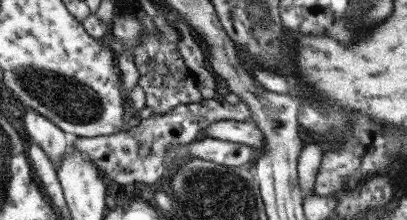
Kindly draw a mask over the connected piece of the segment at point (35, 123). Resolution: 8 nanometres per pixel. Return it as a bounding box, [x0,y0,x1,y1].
[24,108,69,168]

